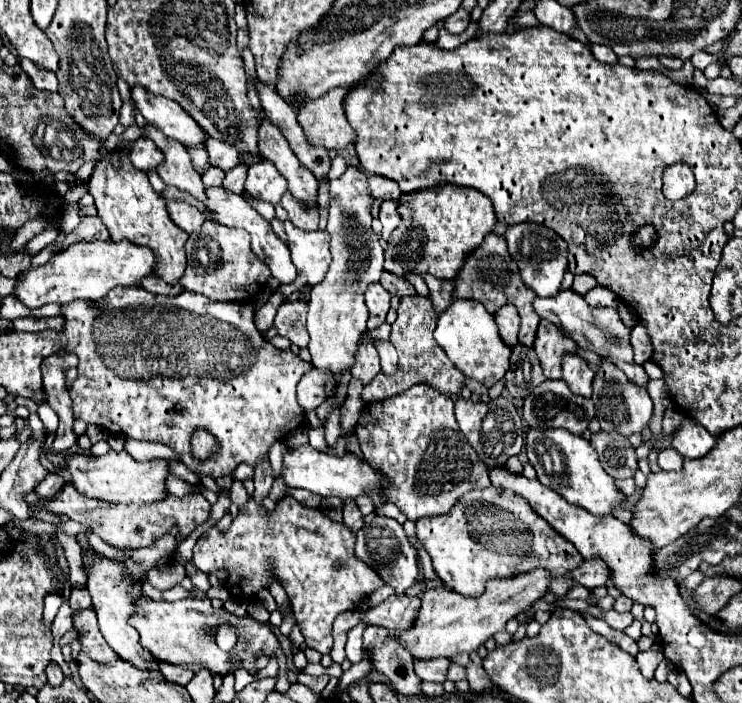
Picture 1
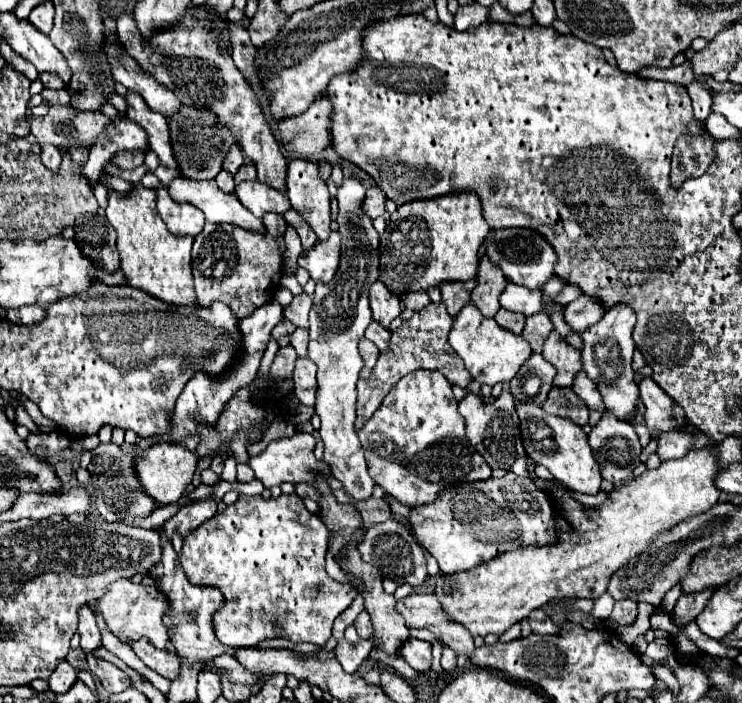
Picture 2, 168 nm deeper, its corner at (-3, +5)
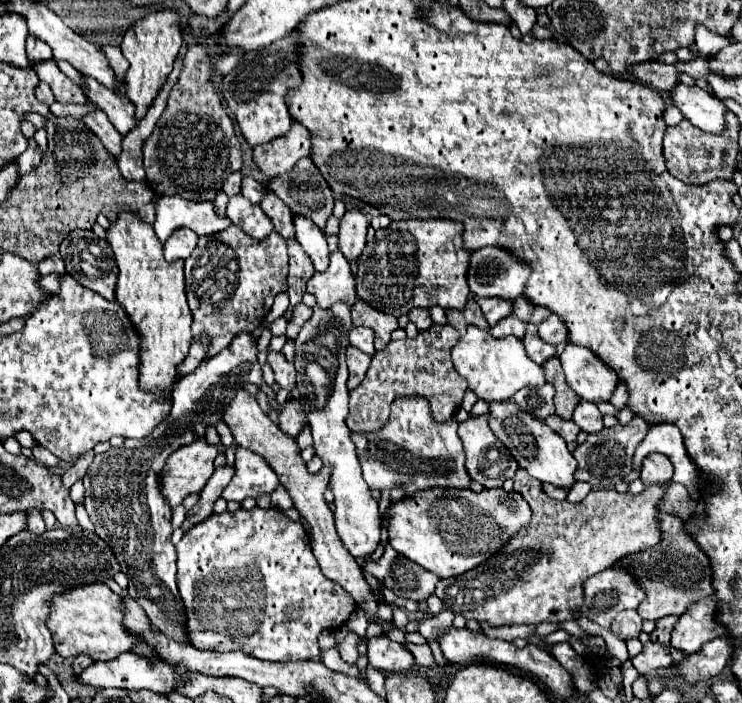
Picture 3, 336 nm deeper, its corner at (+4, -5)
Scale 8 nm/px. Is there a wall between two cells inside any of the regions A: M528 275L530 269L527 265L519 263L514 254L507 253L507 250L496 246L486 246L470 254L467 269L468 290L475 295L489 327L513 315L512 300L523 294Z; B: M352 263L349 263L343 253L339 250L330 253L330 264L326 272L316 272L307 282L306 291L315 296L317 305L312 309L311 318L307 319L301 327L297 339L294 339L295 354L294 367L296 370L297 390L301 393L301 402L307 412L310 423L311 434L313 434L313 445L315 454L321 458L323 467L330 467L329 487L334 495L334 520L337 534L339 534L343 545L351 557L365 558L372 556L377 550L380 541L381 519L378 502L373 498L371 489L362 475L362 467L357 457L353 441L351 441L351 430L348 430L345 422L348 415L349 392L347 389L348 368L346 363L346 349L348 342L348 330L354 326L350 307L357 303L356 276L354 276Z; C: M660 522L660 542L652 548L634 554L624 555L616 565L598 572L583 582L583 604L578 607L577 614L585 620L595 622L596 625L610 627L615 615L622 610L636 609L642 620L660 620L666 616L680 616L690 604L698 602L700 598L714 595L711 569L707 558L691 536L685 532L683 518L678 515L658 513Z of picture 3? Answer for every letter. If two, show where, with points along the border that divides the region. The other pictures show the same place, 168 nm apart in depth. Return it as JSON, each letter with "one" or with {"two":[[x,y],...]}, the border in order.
{"A":{"two":[[476,297],[494,296],[511,301]]},"B":{"two":[[317,305],[329,308],[337,301],[344,301],[350,306]]},"C":{"two":[[615,566],[623,568],[643,590],[643,598],[638,604],[637,609]]}}

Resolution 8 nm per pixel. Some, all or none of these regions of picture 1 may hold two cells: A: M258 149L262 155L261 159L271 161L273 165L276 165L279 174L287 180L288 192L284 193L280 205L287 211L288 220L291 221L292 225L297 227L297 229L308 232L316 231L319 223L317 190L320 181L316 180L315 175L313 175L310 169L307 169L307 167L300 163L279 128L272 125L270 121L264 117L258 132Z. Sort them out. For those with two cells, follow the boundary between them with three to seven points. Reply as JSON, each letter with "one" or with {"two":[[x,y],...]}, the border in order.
{"A":{"two":[[287,192],[301,203],[316,209]]}}

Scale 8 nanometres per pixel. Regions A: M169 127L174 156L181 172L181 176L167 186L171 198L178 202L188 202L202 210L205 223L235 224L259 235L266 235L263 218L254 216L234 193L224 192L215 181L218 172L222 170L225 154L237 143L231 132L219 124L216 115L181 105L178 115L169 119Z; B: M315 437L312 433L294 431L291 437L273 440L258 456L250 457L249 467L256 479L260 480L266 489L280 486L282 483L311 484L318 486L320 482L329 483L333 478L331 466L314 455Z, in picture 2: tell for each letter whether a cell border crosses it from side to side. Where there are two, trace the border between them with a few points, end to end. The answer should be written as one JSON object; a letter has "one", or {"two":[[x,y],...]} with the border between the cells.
{"A":{"two":[[181,175],[195,179],[214,179]]},"B":"one"}

